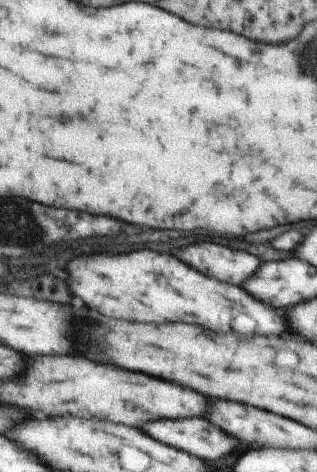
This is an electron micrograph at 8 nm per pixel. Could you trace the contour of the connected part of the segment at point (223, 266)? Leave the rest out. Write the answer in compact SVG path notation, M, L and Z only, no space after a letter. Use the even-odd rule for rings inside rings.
M193 243L183 247L183 261L203 275L231 285L241 285L243 279L251 277L261 265L255 255L217 243Z

